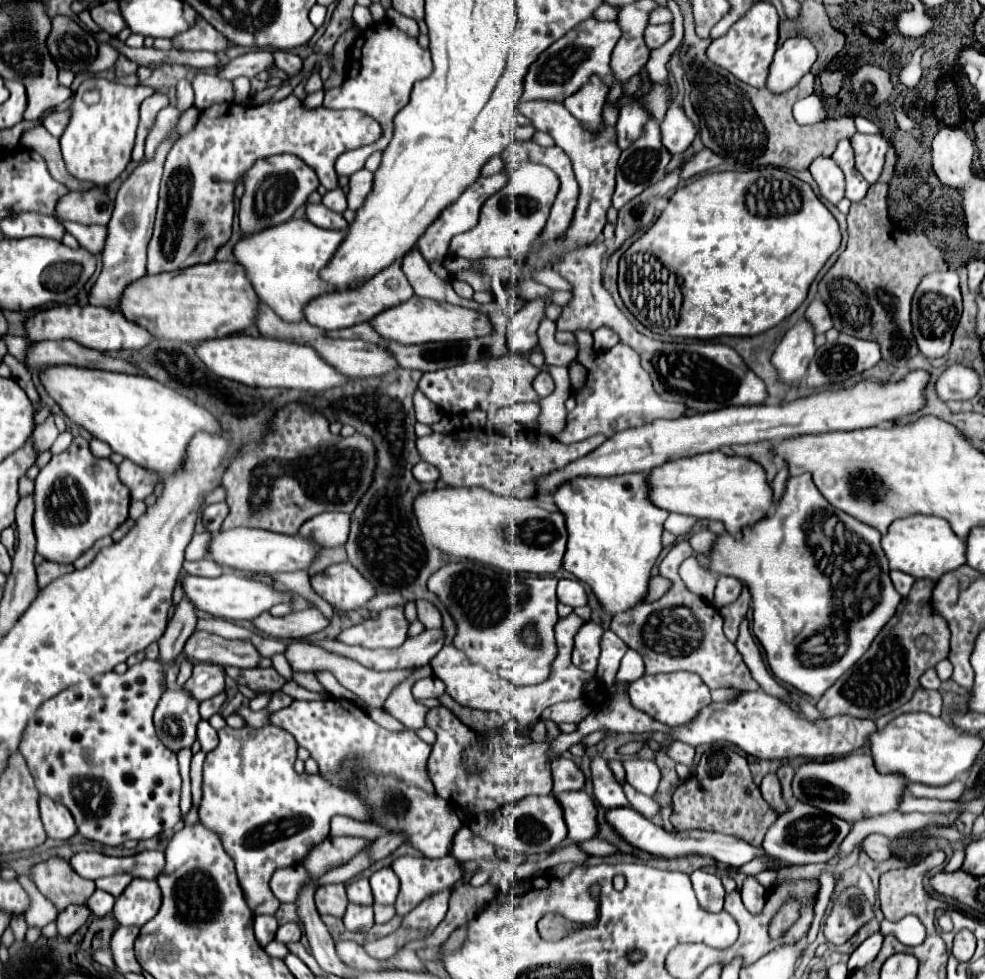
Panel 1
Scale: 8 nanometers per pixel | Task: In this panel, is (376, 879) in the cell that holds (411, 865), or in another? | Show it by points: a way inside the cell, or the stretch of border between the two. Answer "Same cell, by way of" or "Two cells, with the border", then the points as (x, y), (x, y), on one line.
Two cells, with the border (390, 866), (393, 869), (393, 872), (397, 874), (400, 880), (400, 892), (398, 893), (394, 905)

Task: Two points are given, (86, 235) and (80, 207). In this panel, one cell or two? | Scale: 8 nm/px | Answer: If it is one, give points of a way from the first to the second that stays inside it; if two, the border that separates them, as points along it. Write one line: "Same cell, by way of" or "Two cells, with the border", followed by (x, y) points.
Two cells, with the border (61, 221), (78, 222), (79, 224), (84, 225), (106, 226)

